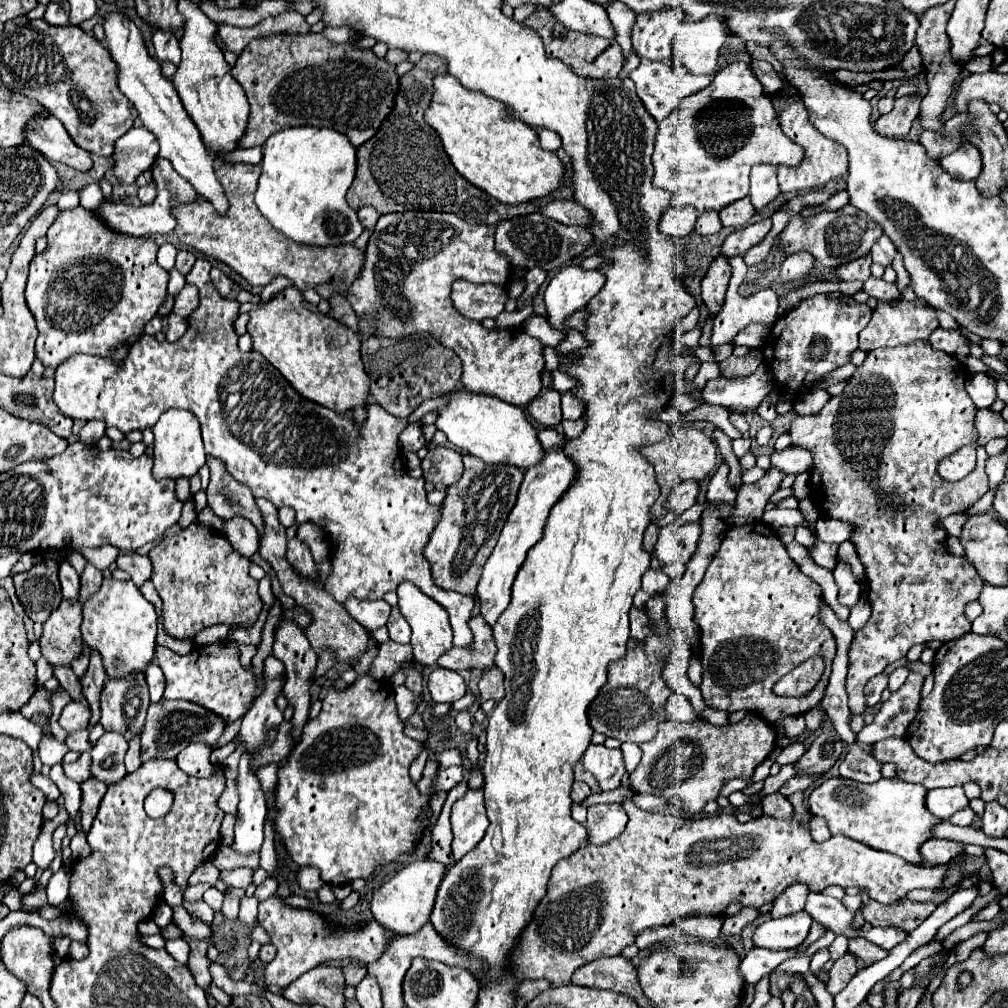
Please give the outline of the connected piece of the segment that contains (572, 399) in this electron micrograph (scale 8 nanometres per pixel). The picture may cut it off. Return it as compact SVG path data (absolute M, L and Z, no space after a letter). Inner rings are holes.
M570 391L562 393L561 409L564 420L578 420L585 411L585 405Z

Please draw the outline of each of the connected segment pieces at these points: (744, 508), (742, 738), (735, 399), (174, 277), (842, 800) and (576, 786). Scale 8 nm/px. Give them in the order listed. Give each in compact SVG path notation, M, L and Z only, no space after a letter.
M769 468L765 476L755 484L743 484L737 490L737 502L733 510L735 522L727 522L727 526L743 526L751 520L761 520L761 514L765 510L765 504L769 498L779 490L781 482L785 478L785 472L779 472L779 468Z
M757 712L729 726L713 726L701 720L659 724L657 734L641 744L643 750L637 770L631 774L631 786L635 792L657 794L665 798L681 798L681 810L697 814L709 800L717 800L719 788L731 778L749 780L753 770L773 752L777 744L775 726L763 720Z
M761 364L747 378L713 378L703 388L703 398L707 404L719 404L734 408L743 414L755 414L761 400L771 392L773 376L767 364Z
M173 268L173 270L169 272L169 294L171 294L171 296L177 296L177 292L179 292L183 286L185 286L185 276L183 276L177 268Z
M837 776L837 778L825 780L819 788L815 788L811 792L811 796L809 796L809 810L811 810L813 816L823 816L827 820L831 834L849 836L849 838L853 838L853 840L857 840L857 842L861 842L861 844L865 844L869 848L901 856L909 864L923 866L923 858L921 858L919 848L921 848L921 844L927 838L931 838L933 826L943 822L941 818L935 818L927 810L925 796L927 796L927 790L921 784L907 784L907 782L901 782L897 778L891 778L891 780L881 778L879 782L873 782L873 784L859 784L859 782L845 780L845 778Z
M573 782L573 788L571 788L571 800L575 802L575 804L579 804L583 798L587 798L591 794L591 788L587 786L587 784L583 784L583 782Z

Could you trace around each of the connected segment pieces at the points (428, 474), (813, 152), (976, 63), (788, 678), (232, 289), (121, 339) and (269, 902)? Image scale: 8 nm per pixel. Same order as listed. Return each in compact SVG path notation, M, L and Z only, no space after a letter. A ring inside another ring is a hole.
M431 446L427 456L421 460L423 478L427 482L433 482L439 486L451 486L455 484L463 474L463 462L461 454L457 450L445 448L445 446Z
M787 98L781 104L781 114L779 114L779 124L781 130L799 146L805 148L805 160L797 168L785 168L779 166L779 186L783 194L799 192L799 190L811 190L817 186L827 184L829 180L845 178L847 176L847 150L843 144L835 144L833 140L827 140L811 122L805 104L799 98Z
M992 55L975 58L974 61L970 59L964 66L970 73L984 73L987 71L991 71Z
M813 656L795 670L791 670L789 674L785 674L775 684L773 692L777 696L807 696L807 692L811 692L811 688L815 688L815 684L819 682L821 674L823 674L823 658Z
M213 268L213 270L211 270L211 280L213 280L215 288L217 288L225 298L229 298L229 300L237 300L237 302L241 302L241 304L243 304L243 302L255 302L255 304L261 302L259 296L255 296L255 294L243 290L239 284L235 284L231 278L227 278L219 268Z
M77 206L59 212L57 220L47 232L47 248L29 264L29 278L25 288L27 308L35 316L39 338L35 346L37 358L43 366L57 368L73 354L97 354L103 358L125 360L125 338L141 336L145 322L149 322L167 294L167 270L157 264L157 244L151 238L135 238L109 230L109 226L93 212Z
M279 896L267 898L259 904L259 924L267 930L267 934L271 936L271 944L277 948L277 956L265 966L263 982L275 982L283 988L307 970L327 960L353 960L361 964L375 962L391 942L389 934L375 922L369 922L365 928L337 928L337 932L333 932L319 914L289 908Z

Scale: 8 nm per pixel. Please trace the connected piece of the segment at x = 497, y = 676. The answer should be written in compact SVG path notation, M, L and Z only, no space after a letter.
M493 666L489 668L483 678L479 680L479 696L477 696L477 704L481 706L487 700L495 700L499 702L505 696L505 688L503 688L503 672Z

